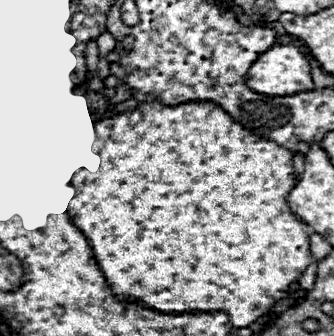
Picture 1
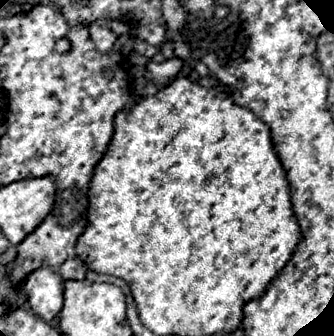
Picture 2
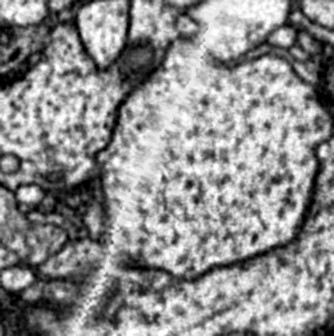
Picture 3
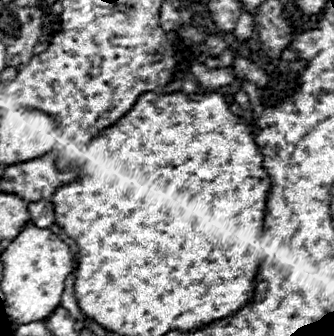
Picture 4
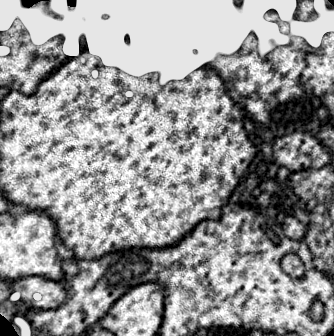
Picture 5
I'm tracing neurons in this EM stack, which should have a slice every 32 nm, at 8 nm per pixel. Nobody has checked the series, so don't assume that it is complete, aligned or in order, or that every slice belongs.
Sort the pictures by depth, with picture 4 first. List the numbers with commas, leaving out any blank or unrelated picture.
4, 2, 3, 5, 1

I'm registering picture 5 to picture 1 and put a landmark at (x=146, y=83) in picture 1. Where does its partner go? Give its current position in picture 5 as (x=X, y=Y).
(x=235, y=222)

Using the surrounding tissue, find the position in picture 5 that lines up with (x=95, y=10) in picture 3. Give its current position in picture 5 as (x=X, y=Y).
(x=129, y=333)

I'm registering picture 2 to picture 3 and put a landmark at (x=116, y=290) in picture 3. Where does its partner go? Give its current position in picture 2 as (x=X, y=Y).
(x=228, y=58)

